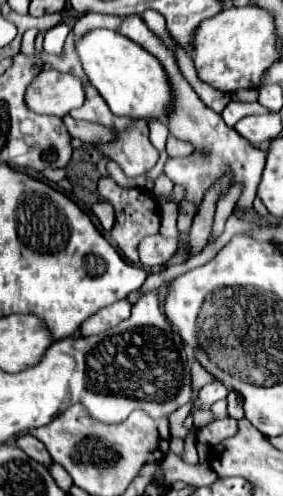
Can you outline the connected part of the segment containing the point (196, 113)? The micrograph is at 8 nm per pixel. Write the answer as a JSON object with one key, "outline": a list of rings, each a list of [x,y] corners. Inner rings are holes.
{"outline":[[[130,16],[124,20],[124,24],[120,26],[120,32],[124,36],[128,36],[130,40],[134,40],[136,44],[140,44],[142,48],[146,48],[150,54],[154,54],[162,66],[166,68],[168,76],[170,76],[170,82],[174,86],[174,94],[176,94],[176,102],[174,102],[174,114],[170,114],[170,120],[166,122],[168,130],[172,136],[176,136],[178,140],[184,140],[184,142],[190,142],[194,146],[194,154],[190,156],[184,156],[184,158],[168,158],[166,164],[164,164],[164,172],[166,176],[174,182],[174,184],[180,184],[184,186],[184,200],[200,206],[202,200],[204,200],[204,194],[218,182],[222,180],[228,172],[232,174],[230,178],[230,184],[226,188],[222,188],[220,192],[220,198],[234,186],[234,184],[240,184],[242,186],[242,194],[236,202],[236,208],[234,212],[242,214],[242,212],[248,212],[252,208],[252,202],[256,198],[256,190],[258,190],[258,184],[260,184],[260,178],[262,178],[262,170],[264,170],[264,162],[266,162],[266,152],[262,148],[256,148],[252,146],[248,140],[244,140],[234,128],[228,128],[222,120],[220,114],[216,114],[214,110],[210,110],[208,106],[204,106],[204,102],[196,96],[196,92],[190,88],[190,84],[182,78],[180,70],[176,68],[176,62],[174,62],[174,56],[172,52],[146,28],[144,20],[140,16]]]}

